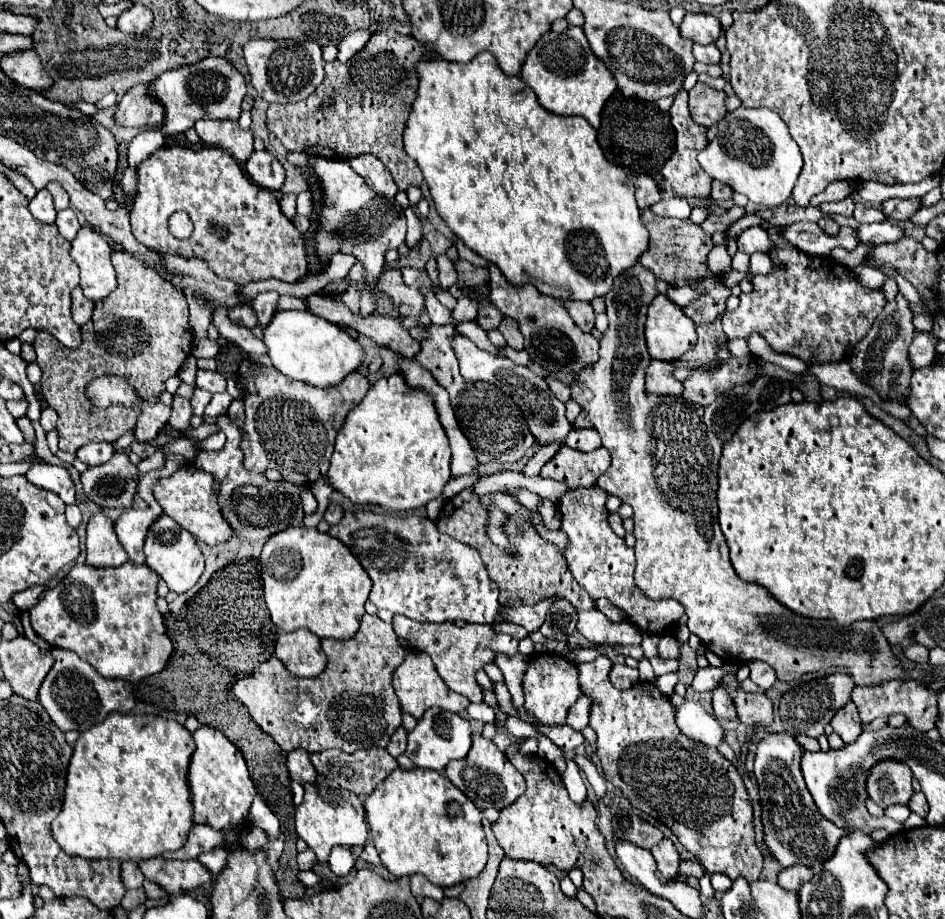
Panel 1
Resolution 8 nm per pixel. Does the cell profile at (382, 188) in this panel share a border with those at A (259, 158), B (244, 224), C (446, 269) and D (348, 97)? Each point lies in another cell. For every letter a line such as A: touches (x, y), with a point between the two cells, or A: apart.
A: apart
B: apart
C: apart
D: touches (382, 164)

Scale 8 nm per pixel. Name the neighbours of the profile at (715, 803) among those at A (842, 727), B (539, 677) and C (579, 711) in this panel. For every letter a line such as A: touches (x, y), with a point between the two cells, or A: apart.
A: apart
B: touches (578, 679)
C: touches (590, 707)

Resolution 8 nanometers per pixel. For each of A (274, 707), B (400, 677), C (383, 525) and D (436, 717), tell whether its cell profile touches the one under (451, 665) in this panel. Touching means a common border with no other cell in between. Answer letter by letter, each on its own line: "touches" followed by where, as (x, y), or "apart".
A: touches (394, 630)
B: touches (441, 676)
C: touches (422, 622)
D: apart

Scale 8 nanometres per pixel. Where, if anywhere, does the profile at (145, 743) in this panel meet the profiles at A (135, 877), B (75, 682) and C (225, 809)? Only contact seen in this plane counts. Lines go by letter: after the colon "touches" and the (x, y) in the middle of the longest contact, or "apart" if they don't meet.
A: touches (129, 860)
B: touches (104, 719)
C: touches (188, 779)

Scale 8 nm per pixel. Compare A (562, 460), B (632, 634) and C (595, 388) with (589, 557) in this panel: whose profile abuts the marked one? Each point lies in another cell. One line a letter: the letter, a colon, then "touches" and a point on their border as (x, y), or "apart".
A: touches (582, 488)
B: touches (634, 624)
C: touches (644, 592)

